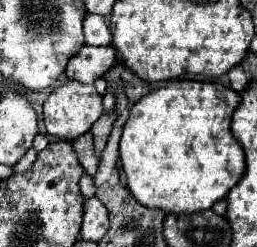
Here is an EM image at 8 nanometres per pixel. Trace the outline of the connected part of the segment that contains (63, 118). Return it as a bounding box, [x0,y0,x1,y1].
[44,81,102,141]

